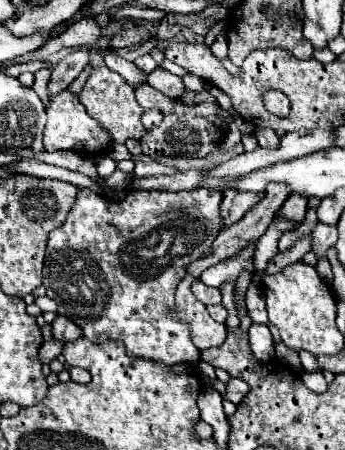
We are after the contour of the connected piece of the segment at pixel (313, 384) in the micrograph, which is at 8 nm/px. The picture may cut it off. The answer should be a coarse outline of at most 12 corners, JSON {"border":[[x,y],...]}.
{"border":[[305,372],[301,376],[305,386],[315,394],[327,390],[321,372]]}

